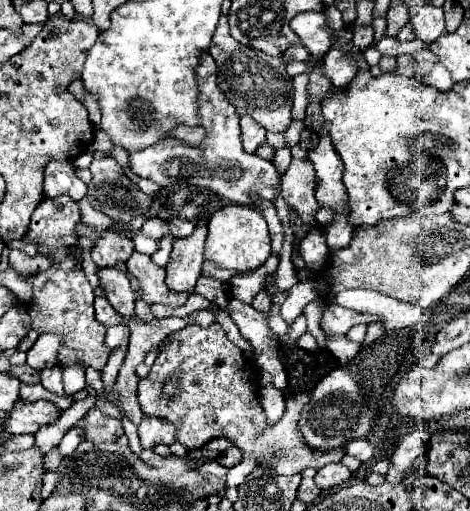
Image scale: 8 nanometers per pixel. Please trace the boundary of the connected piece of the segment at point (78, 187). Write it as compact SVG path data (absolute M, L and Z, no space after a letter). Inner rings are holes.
M51 160L47 162L43 174L45 174L43 192L47 198L69 194L73 200L79 202L87 194L87 184L79 180L79 176L75 174L75 166L71 162Z

